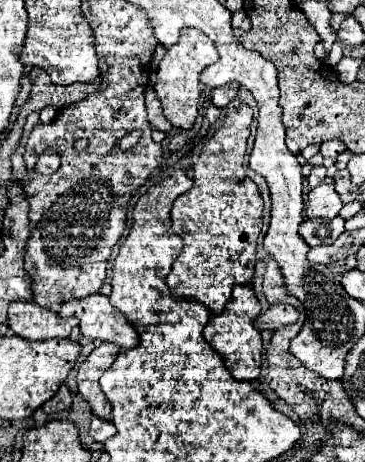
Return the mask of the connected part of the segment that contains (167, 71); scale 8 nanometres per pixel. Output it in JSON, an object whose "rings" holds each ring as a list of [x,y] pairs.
{"rings":[[[182,29],[180,39],[176,45],[166,49],[164,59],[156,71],[156,93],[164,107],[164,117],[180,129],[190,129],[198,115],[198,99],[200,99],[200,73],[218,61],[218,51],[214,49],[212,41],[196,31],[196,29]]]}

